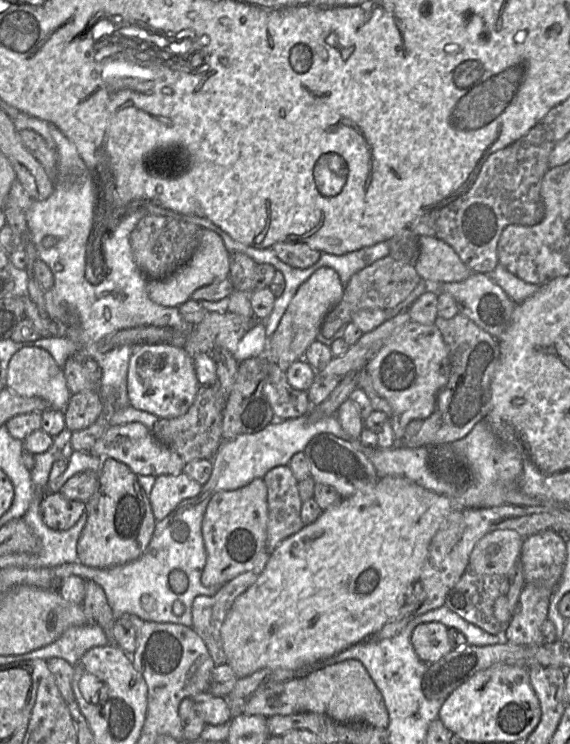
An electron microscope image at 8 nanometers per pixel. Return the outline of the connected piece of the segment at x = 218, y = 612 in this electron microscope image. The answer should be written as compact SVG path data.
M266 548L262 550L250 570L238 575L233 580L220 586L217 593L215 593L213 596L197 596L193 600L192 629L198 634L198 636L200 636L200 638L205 643L215 665L226 664L226 656L224 653L222 639L220 635L221 626L235 599L257 580L259 575L265 568L269 556L269 549Z

